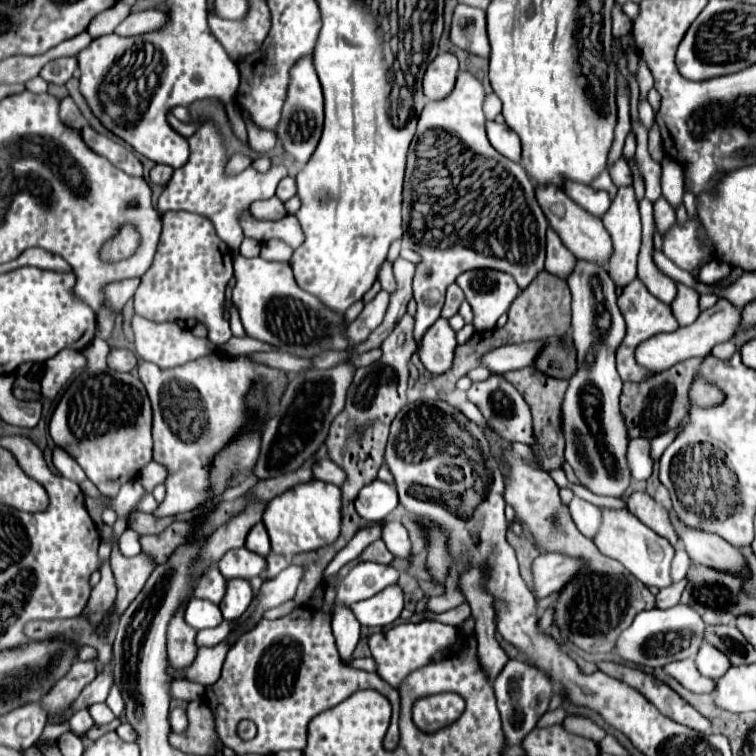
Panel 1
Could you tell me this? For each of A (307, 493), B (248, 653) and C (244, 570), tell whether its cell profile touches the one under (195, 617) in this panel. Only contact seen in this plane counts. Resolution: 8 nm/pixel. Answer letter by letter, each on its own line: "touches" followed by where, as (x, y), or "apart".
A: apart
B: apart
C: apart

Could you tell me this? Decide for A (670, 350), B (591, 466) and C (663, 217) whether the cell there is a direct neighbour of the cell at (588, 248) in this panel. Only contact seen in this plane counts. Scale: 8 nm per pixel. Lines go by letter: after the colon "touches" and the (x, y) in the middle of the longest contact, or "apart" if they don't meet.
A: apart
B: touches (592, 263)
C: apart

